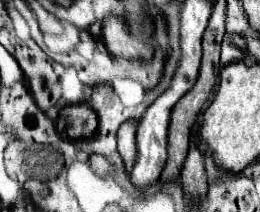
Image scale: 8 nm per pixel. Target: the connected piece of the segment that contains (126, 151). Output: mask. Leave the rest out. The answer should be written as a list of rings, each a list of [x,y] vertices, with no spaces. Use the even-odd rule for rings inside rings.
[[[128,121],[118,129],[118,151],[120,151],[128,171],[132,169],[134,159],[136,159],[136,143],[134,143],[136,125],[138,125],[138,121]]]

